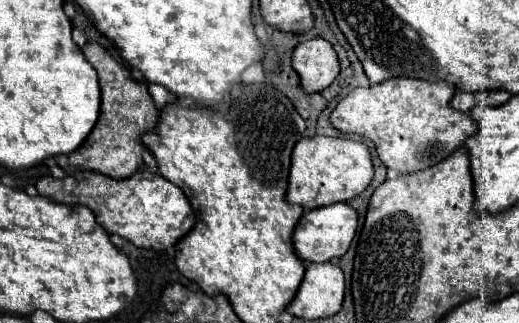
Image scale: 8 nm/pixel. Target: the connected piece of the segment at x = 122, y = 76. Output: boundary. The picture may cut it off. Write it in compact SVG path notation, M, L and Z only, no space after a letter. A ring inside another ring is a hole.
M87 42L83 46L83 54L99 74L101 120L103 122L97 122L97 126L91 130L87 140L79 146L79 150L65 154L65 156L57 156L55 160L67 174L93 170L93 172L111 176L115 180L123 180L123 178L135 174L135 164L141 162L139 156L145 150L145 144L141 138L143 138L143 134L151 132L157 126L159 110L155 108L155 102L153 102L151 94L147 92L147 86L135 82L131 78L131 72L123 64L113 60L107 54L107 50L101 48L97 42ZM107 116L113 116L113 118L105 120ZM103 124L107 124L107 126L103 126Z

